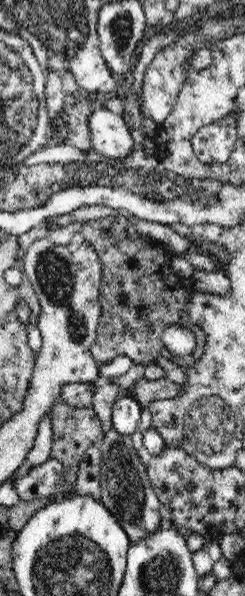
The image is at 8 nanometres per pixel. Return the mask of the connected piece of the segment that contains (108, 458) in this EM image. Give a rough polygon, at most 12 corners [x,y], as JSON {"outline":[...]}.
{"outline":[[129,435],[101,449],[102,503],[131,544],[164,523]]}

